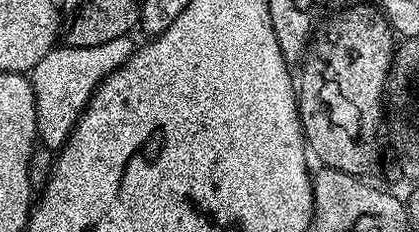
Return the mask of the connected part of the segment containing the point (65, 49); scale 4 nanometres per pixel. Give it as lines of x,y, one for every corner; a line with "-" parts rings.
120,36
99,46
54,46
36,63
29,73
32,93
35,94
36,128
40,143
52,152
60,151
83,109
89,104
94,90
102,80
126,63
135,51
133,38

